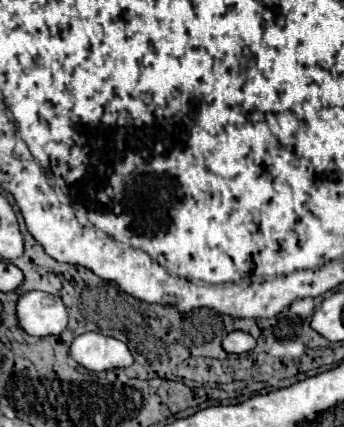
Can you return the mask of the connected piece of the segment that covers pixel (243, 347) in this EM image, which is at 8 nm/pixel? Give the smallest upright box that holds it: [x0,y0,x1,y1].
[223,330,255,354]

